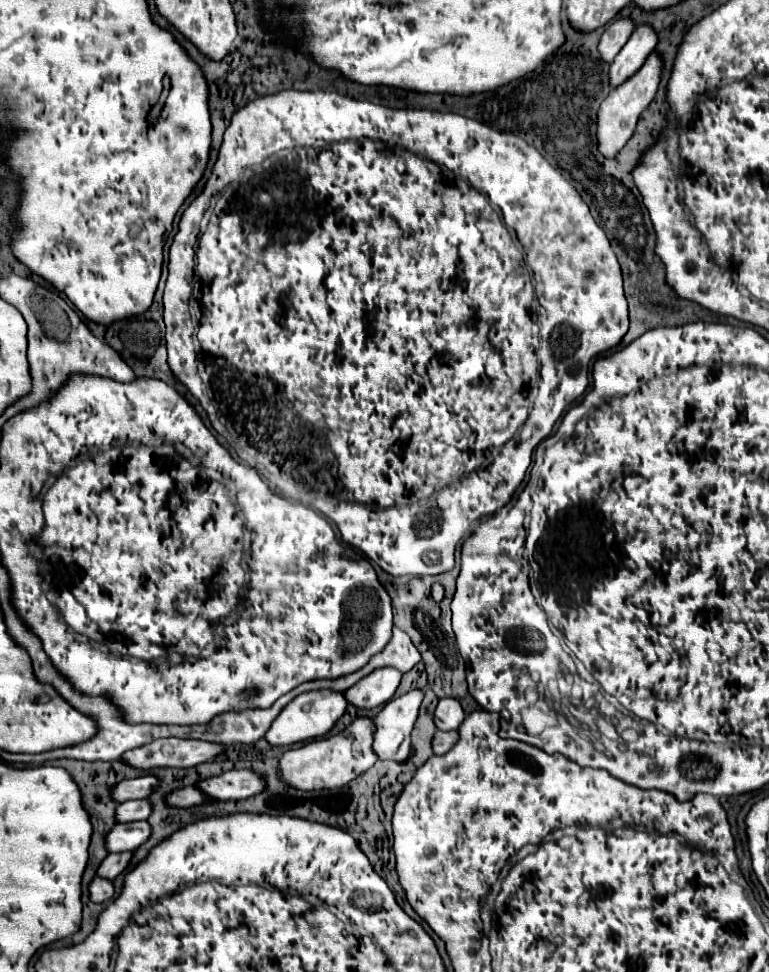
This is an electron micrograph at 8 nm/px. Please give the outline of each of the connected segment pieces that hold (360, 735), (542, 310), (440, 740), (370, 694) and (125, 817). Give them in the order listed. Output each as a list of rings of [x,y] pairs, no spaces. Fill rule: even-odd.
[[[358,716],[354,722],[330,738],[320,738],[310,744],[304,744],[302,748],[288,750],[280,758],[280,774],[298,790],[324,790],[324,788],[342,788],[360,774],[364,774],[368,768],[374,766],[378,760],[374,748],[372,748],[372,736],[376,732],[374,718]]]
[[[282,90],[282,92],[280,92],[280,94],[274,94],[274,96],[264,96],[264,98],[256,98],[256,100],[252,100],[252,102],[248,102],[248,106],[252,106],[252,122],[230,122],[230,126],[228,126],[228,130],[226,130],[226,132],[224,132],[224,142],[222,142],[222,148],[220,148],[220,154],[218,154],[218,160],[216,160],[216,164],[214,164],[214,170],[212,170],[212,176],[210,176],[210,180],[208,180],[208,182],[206,182],[206,188],[204,188],[204,190],[202,190],[202,194],[200,194],[200,196],[198,196],[198,198],[196,198],[196,200],[193,200],[193,201],[192,201],[192,203],[191,203],[191,204],[190,204],[190,206],[189,206],[189,207],[188,207],[188,208],[187,208],[187,209],[186,209],[186,210],[185,210],[185,211],[184,211],[184,213],[183,213],[183,214],[182,214],[182,216],[181,216],[181,219],[180,219],[180,222],[179,222],[179,230],[178,230],[178,233],[177,233],[177,234],[176,234],[176,235],[175,235],[175,237],[174,237],[174,240],[173,240],[173,243],[172,243],[172,245],[171,245],[171,247],[170,247],[170,251],[169,251],[169,263],[168,263],[168,280],[166,280],[166,285],[165,285],[165,289],[164,289],[164,324],[165,324],[165,325],[166,325],[166,331],[165,331],[165,335],[164,335],[164,338],[165,338],[165,340],[166,340],[166,344],[168,344],[168,364],[170,364],[170,370],[172,370],[172,372],[174,372],[174,376],[176,376],[176,378],[178,378],[178,380],[180,380],[180,382],[182,382],[182,384],[184,384],[184,386],[186,386],[186,388],[188,388],[188,390],[190,390],[190,392],[192,392],[192,396],[194,396],[194,398],[196,398],[196,400],[198,400],[198,402],[200,402],[200,404],[202,404],[202,408],[204,408],[204,410],[206,410],[206,414],[208,414],[208,418],[210,418],[210,422],[212,422],[212,428],[214,428],[214,430],[218,430],[218,434],[220,434],[220,436],[222,436],[222,438],[224,438],[224,440],[226,440],[226,442],[228,442],[228,444],[230,444],[230,448],[232,448],[232,450],[234,450],[234,452],[236,452],[236,456],[238,456],[238,460],[240,460],[240,462],[242,462],[242,464],[244,464],[244,466],[248,466],[248,468],[254,468],[254,470],[256,470],[256,472],[258,472],[258,474],[260,474],[260,476],[262,476],[262,478],[264,478],[264,480],[266,480],[266,484],[268,484],[268,486],[270,486],[270,488],[272,488],[272,490],[278,490],[278,492],[280,492],[280,494],[282,494],[282,496],[284,496],[284,498],[288,498],[288,500],[294,500],[294,502],[300,502],[300,504],[304,504],[304,506],[312,506],[312,508],[314,508],[314,510],[318,510],[318,512],[322,512],[322,514],[324,514],[324,516],[328,516],[328,518],[330,518],[330,520],[332,520],[332,522],[336,522],[336,526],[338,526],[338,530],[340,530],[340,534],[342,534],[342,540],[344,540],[344,542],[346,542],[346,544],[350,544],[350,546],[352,546],[352,548],[358,548],[358,550],[360,550],[360,552],[364,552],[364,554],[366,554],[366,556],[368,556],[368,558],[370,558],[370,560],[372,560],[372,562],[376,562],[376,564],[378,564],[378,566],[380,566],[380,568],[382,568],[382,570],[384,570],[384,572],[388,572],[388,574],[392,574],[392,576],[426,576],[426,574],[442,574],[442,572],[448,572],[448,570],[452,570],[452,568],[454,568],[454,552],[456,552],[456,544],[458,544],[458,542],[460,542],[460,538],[464,538],[464,534],[466,534],[466,532],[468,532],[468,526],[470,526],[470,524],[472,524],[472,522],[476,522],[476,520],[480,520],[480,518],[482,518],[482,516],[490,516],[490,514],[494,514],[494,512],[498,512],[498,510],[500,510],[500,508],[504,508],[504,506],[506,506],[506,504],[508,504],[508,502],[510,502],[510,498],[512,498],[512,494],[514,494],[514,492],[516,492],[516,488],[518,488],[518,486],[520,486],[520,484],[522,484],[522,480],[524,480],[524,476],[526,476],[526,470],[528,470],[528,466],[530,466],[530,462],[532,462],[532,454],[534,454],[534,450],[536,450],[536,446],[538,446],[538,444],[540,444],[540,442],[542,442],[542,440],[544,440],[544,438],[548,438],[548,436],[550,436],[550,432],[552,432],[552,428],[554,428],[554,424],[556,424],[556,422],[558,422],[558,418],[562,418],[562,416],[564,416],[564,412],[566,412],[566,410],[568,410],[568,408],[572,408],[572,406],[574,406],[574,404],[576,404],[576,402],[578,402],[578,400],[580,400],[580,398],[582,398],[582,396],[584,396],[584,392],[586,392],[586,388],[588,388],[588,366],[590,366],[590,360],[592,360],[592,358],[594,358],[594,356],[598,356],[598,354],[602,354],[602,352],[606,352],[606,350],[610,350],[610,348],[614,348],[614,346],[618,346],[618,342],[620,342],[620,340],[622,340],[622,338],[624,338],[624,334],[626,334],[626,332],[628,332],[628,322],[630,322],[630,320],[628,320],[628,302],[626,302],[626,296],[624,296],[624,288],[622,288],[622,272],[620,272],[620,264],[618,264],[618,260],[616,260],[616,254],[614,254],[614,252],[612,252],[612,246],[610,246],[610,242],[608,242],[608,238],[606,238],[606,234],[604,234],[604,230],[602,230],[602,228],[600,228],[600,226],[598,226],[598,224],[596,224],[596,220],[594,220],[594,218],[592,218],[592,214],[590,214],[590,208],[588,208],[588,204],[586,204],[586,202],[584,202],[584,200],[582,200],[582,196],[580,196],[580,194],[578,194],[578,190],[576,190],[576,188],[574,188],[574,186],[572,186],[572,184],[570,184],[570,182],[568,182],[568,180],[566,180],[566,178],[564,178],[564,176],[562,176],[562,174],[560,174],[560,170],[558,170],[558,168],[554,168],[554,166],[550,166],[550,164],[548,164],[548,162],[546,162],[546,160],[544,160],[544,156],[542,156],[542,154],[540,154],[540,152],[538,152],[538,150],[536,150],[536,148],[534,148],[534,146],[530,146],[530,144],[528,144],[528,142],[524,142],[524,140],[522,140],[522,138],[516,138],[516,136],[514,136],[514,134],[504,134],[504,132],[498,132],[498,130],[494,130],[494,128],[490,128],[490,126],[486,126],[486,124],[480,124],[480,122],[476,122],[476,120],[470,120],[470,118],[464,118],[464,116],[461,116],[461,115],[460,115],[460,114],[442,114],[442,112],[432,112],[432,110],[412,110],[412,108],[388,108],[388,106],[380,106],[380,104],[379,104],[379,103],[377,103],[377,104],[375,104],[375,103],[372,103],[372,102],[370,102],[370,101],[367,101],[367,100],[361,100],[361,101],[360,101],[360,100],[354,100],[354,98],[348,98],[348,96],[340,96],[340,94],[336,94],[336,92],[300,92],[300,90]],[[212,196],[214,196],[214,198],[216,198],[216,200],[214,200],[214,206],[212,206],[212,210],[210,210],[210,214],[208,214],[208,218],[206,218],[206,224],[204,224],[204,212],[205,212],[205,211],[206,211],[206,209],[207,209],[207,208],[208,208],[208,206],[209,206],[209,203],[210,203],[210,198],[212,198]]]
[[[452,730],[452,732],[436,732],[436,738],[432,742],[434,754],[446,754],[458,742],[458,738],[460,738],[460,734],[456,730]]]
[[[384,666],[364,676],[360,682],[348,688],[344,696],[348,698],[350,704],[358,708],[376,708],[380,704],[386,704],[394,696],[400,680],[402,680],[400,670],[392,666]]]
[[[128,800],[122,802],[116,810],[116,820],[118,822],[136,822],[136,820],[148,820],[152,814],[152,804],[150,800]]]

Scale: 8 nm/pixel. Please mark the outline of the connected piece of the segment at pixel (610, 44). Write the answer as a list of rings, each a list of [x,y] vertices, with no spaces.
[[[616,18],[600,38],[600,44],[598,44],[600,58],[604,58],[604,62],[612,62],[616,58],[618,50],[628,42],[632,32],[634,32],[632,18]]]

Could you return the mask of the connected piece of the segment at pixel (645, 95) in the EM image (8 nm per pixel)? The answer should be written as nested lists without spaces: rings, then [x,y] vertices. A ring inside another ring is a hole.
[[[654,50],[646,58],[640,72],[636,72],[626,82],[616,86],[612,90],[612,94],[602,102],[600,112],[598,112],[598,144],[600,144],[600,152],[604,156],[616,156],[616,152],[630,140],[630,136],[636,128],[638,116],[642,114],[642,110],[652,102],[652,98],[658,92],[658,86],[660,86],[660,80],[662,80],[662,70],[664,70],[662,54]]]

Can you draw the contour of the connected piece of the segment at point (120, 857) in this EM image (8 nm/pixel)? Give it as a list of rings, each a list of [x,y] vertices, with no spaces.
[[[118,852],[118,854],[108,854],[108,858],[100,864],[98,876],[114,880],[118,874],[122,874],[122,872],[128,868],[128,864],[130,864],[132,856],[134,856],[134,852]]]

